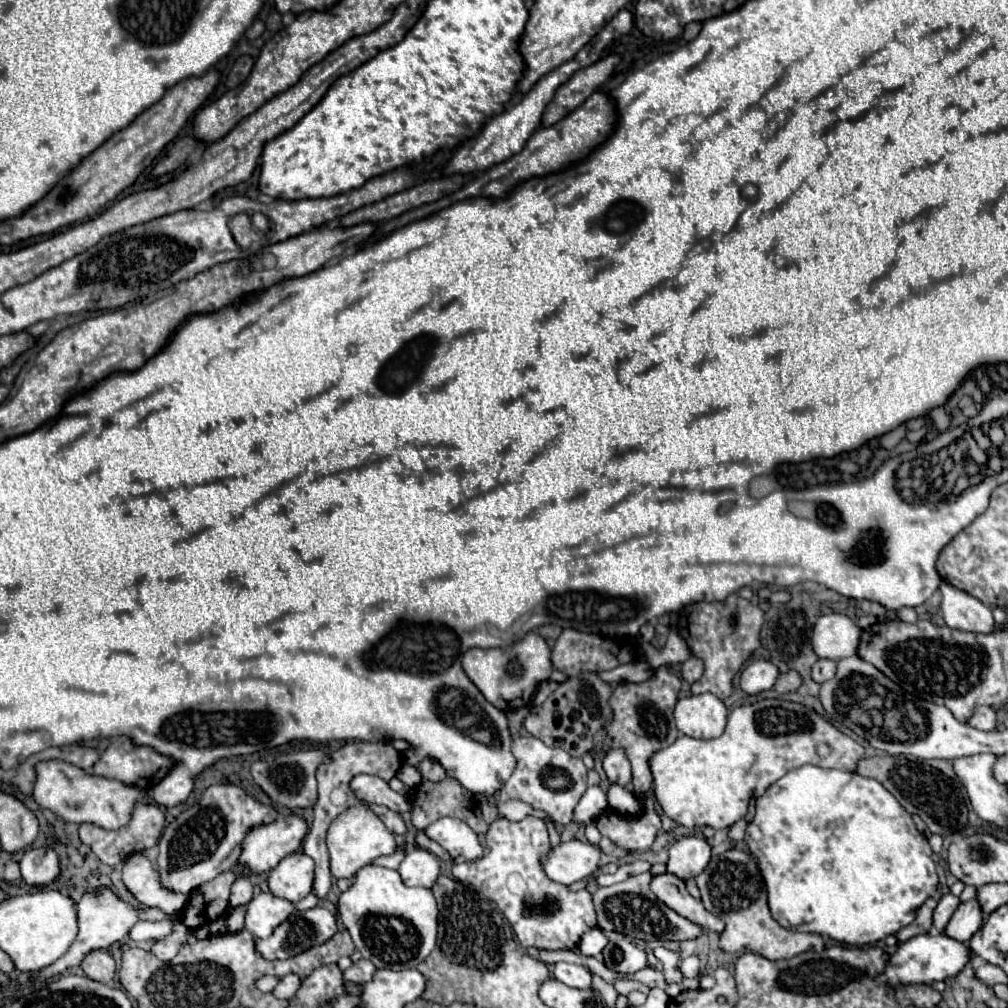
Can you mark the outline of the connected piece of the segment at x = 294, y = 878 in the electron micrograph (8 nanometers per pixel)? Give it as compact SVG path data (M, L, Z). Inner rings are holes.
M305 853L287 855L275 869L269 871L269 889L275 897L299 903L313 891L315 863Z

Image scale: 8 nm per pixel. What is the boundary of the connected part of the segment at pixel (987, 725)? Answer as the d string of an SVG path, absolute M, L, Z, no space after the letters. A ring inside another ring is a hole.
M975 707L967 725L979 731L993 731L995 729L995 711L991 707Z

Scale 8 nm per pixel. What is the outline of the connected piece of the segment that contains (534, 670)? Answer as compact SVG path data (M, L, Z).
M535 631L527 633L525 639L505 647L505 649L469 649L463 653L463 671L485 695L485 699L501 711L511 711L515 707L525 707L531 701L537 685L547 681L553 665L549 645Z

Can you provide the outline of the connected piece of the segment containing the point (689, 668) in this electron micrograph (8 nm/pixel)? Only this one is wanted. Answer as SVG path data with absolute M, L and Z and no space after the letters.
M689 657L683 665L681 665L681 675L687 683L695 683L701 675L703 675L703 661L697 657Z

